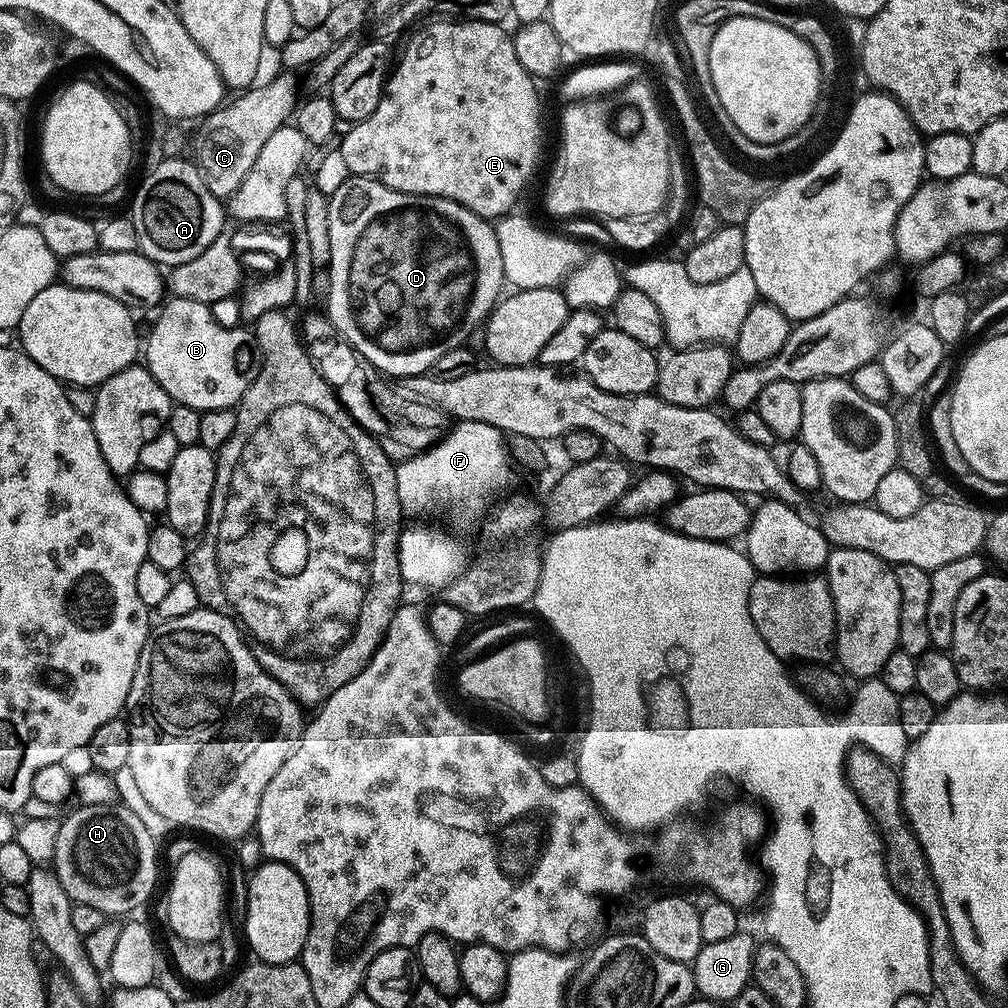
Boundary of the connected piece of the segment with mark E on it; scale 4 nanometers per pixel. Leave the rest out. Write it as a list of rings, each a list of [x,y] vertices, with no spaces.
[[[436,18],[425,23],[425,28],[417,27],[412,37],[404,44],[400,52],[400,61],[395,61],[390,75],[384,85],[384,94],[380,97],[378,106],[370,118],[353,123],[352,128],[344,136],[344,141],[338,144],[342,158],[346,158],[346,166],[353,176],[371,176],[380,180],[399,192],[415,196],[437,196],[458,202],[466,206],[474,214],[492,222],[497,218],[509,215],[520,196],[520,191],[528,184],[532,171],[536,168],[536,159],[540,156],[540,96],[536,93],[537,81],[522,70],[522,62],[518,62],[518,54],[514,54],[514,42],[507,27],[499,24],[487,24],[477,20],[462,20],[457,22],[452,18]]]

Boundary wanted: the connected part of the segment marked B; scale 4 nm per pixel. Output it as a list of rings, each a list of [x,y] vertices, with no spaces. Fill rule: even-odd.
[[[172,298],[159,312],[148,340],[146,336],[142,356],[148,359],[148,373],[159,382],[162,390],[166,390],[175,403],[198,408],[201,412],[239,405],[254,378],[258,378],[260,351],[255,335],[249,329],[247,332],[244,328],[219,324],[212,313],[215,311],[202,302]]]

